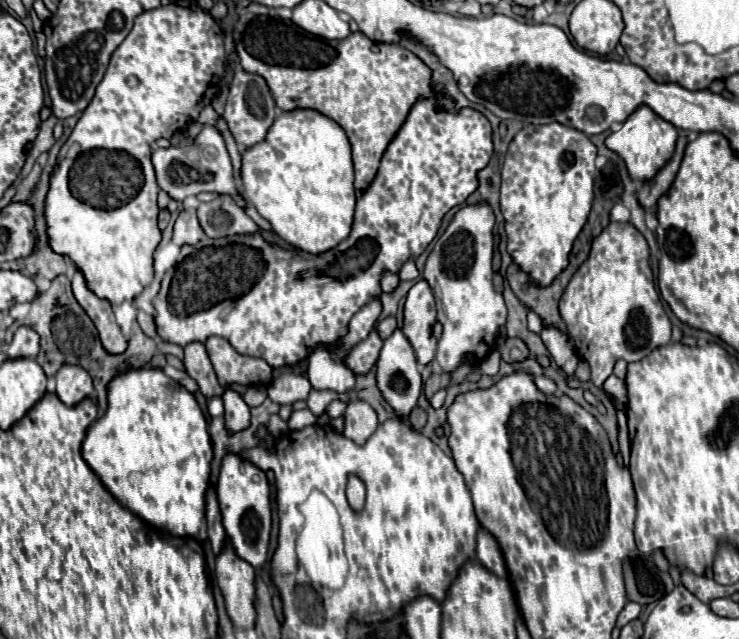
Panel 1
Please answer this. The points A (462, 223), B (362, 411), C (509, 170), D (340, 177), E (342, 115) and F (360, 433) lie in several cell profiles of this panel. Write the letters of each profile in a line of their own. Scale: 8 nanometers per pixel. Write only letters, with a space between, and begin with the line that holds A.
A
B F
C
D
E

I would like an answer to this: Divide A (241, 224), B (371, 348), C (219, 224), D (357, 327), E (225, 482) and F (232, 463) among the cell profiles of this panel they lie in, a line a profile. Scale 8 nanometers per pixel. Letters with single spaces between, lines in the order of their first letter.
A C
B
D
E F

